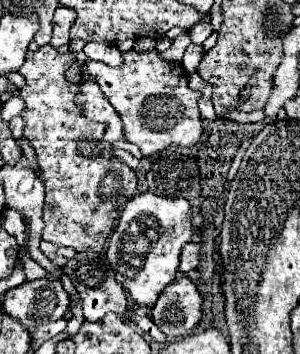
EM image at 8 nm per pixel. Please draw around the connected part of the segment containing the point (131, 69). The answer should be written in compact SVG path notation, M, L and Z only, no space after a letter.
M129 50L123 54L123 64L117 68L89 58L85 60L85 68L123 120L125 138L137 144L145 156L165 150L167 146L191 148L199 142L203 132L197 108L201 92L187 86L187 74L181 64L163 60L157 50Z

